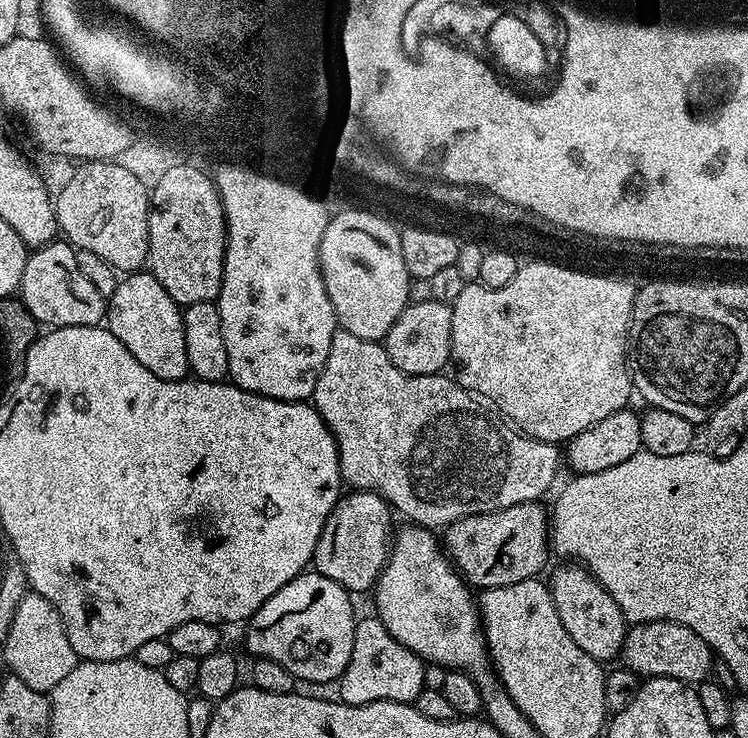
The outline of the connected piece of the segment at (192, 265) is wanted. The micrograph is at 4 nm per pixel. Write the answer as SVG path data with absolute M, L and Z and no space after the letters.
M176 162L163 175L158 186L150 192L151 208L149 210L149 252L147 267L153 276L162 282L166 294L174 298L181 306L215 301L220 295L224 277L224 245L228 242L228 231L224 221L224 207L216 189L216 181L200 168L192 164Z

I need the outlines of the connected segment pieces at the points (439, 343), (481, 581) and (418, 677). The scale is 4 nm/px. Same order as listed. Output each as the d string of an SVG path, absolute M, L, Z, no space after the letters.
M431 298L423 299L413 299L404 307L382 341L390 362L407 376L443 373L452 359L452 305Z
M531 500L530 502L522 502L514 506L506 506L502 510L494 510L486 514L474 514L467 516L461 520L455 520L454 523L449 524L442 532L442 547L449 560L456 565L457 572L468 581L473 589L483 590L485 588L497 588L498 586L514 586L514 582L526 582L527 580L535 580L541 575L540 571L544 568L544 563L550 557L550 512L547 507L543 508L543 503Z
M375 615L357 619L354 630L354 650L350 650L350 662L340 675L339 699L345 704L369 704L370 702L402 702L412 704L426 686L425 661L411 652Z

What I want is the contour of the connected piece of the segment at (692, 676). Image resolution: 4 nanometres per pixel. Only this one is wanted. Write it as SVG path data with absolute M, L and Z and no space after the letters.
M655 620L645 624L634 624L624 635L622 653L623 667L641 678L661 676L674 678L684 684L699 686L712 675L714 653L712 648L686 626L669 620Z

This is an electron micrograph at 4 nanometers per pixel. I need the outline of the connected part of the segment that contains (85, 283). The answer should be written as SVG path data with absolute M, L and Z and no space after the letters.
M57 238L29 255L18 296L24 301L26 310L34 314L37 325L52 328L94 328L105 319L106 297L98 294L98 289L86 279L86 274L82 274L76 253L77 249L72 244Z

